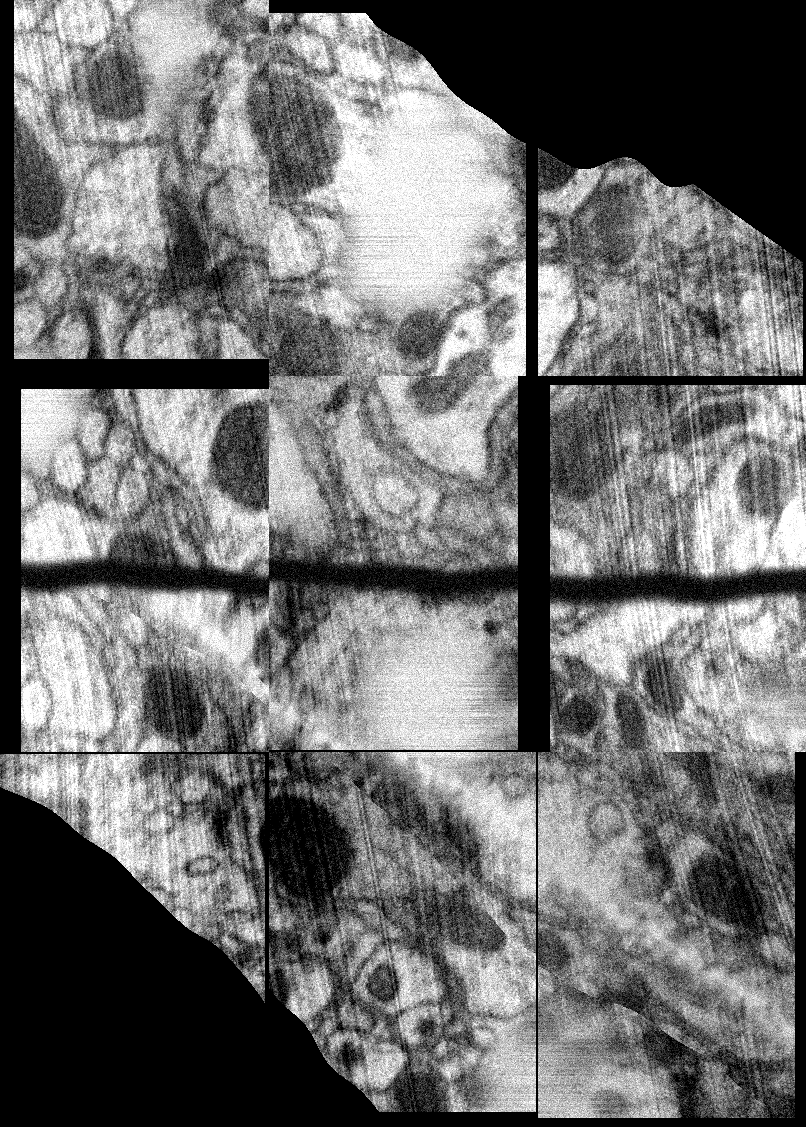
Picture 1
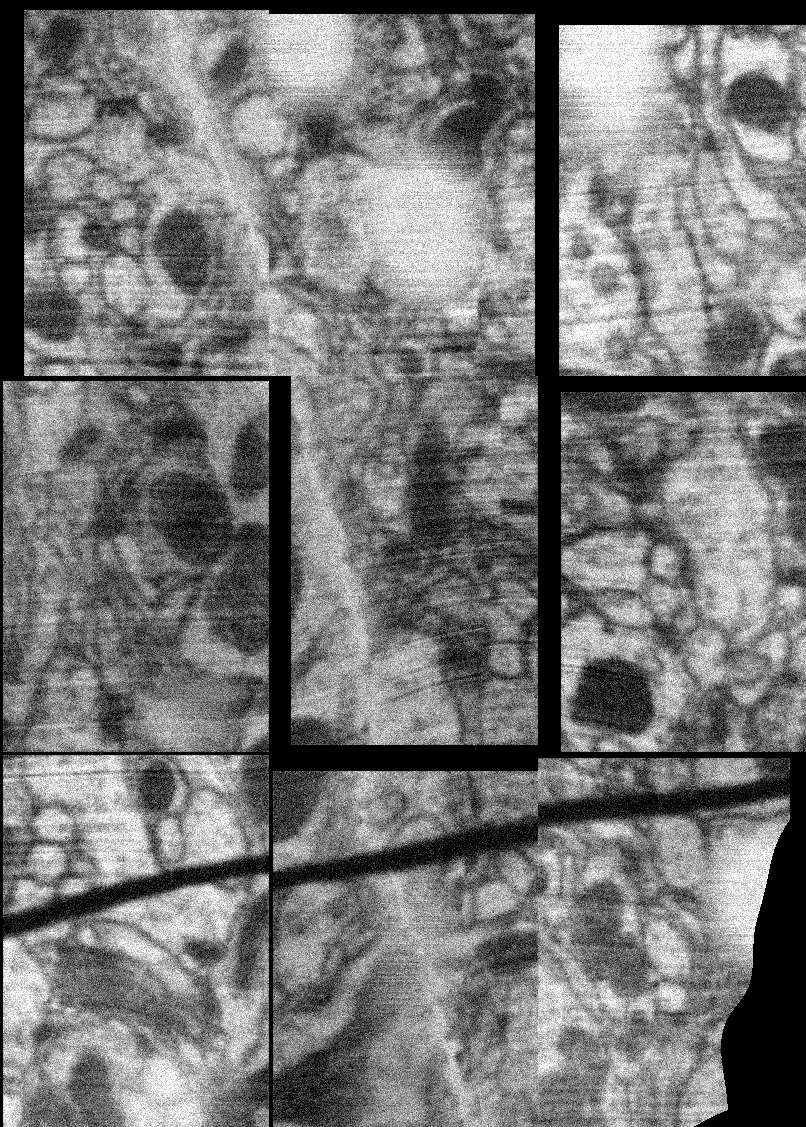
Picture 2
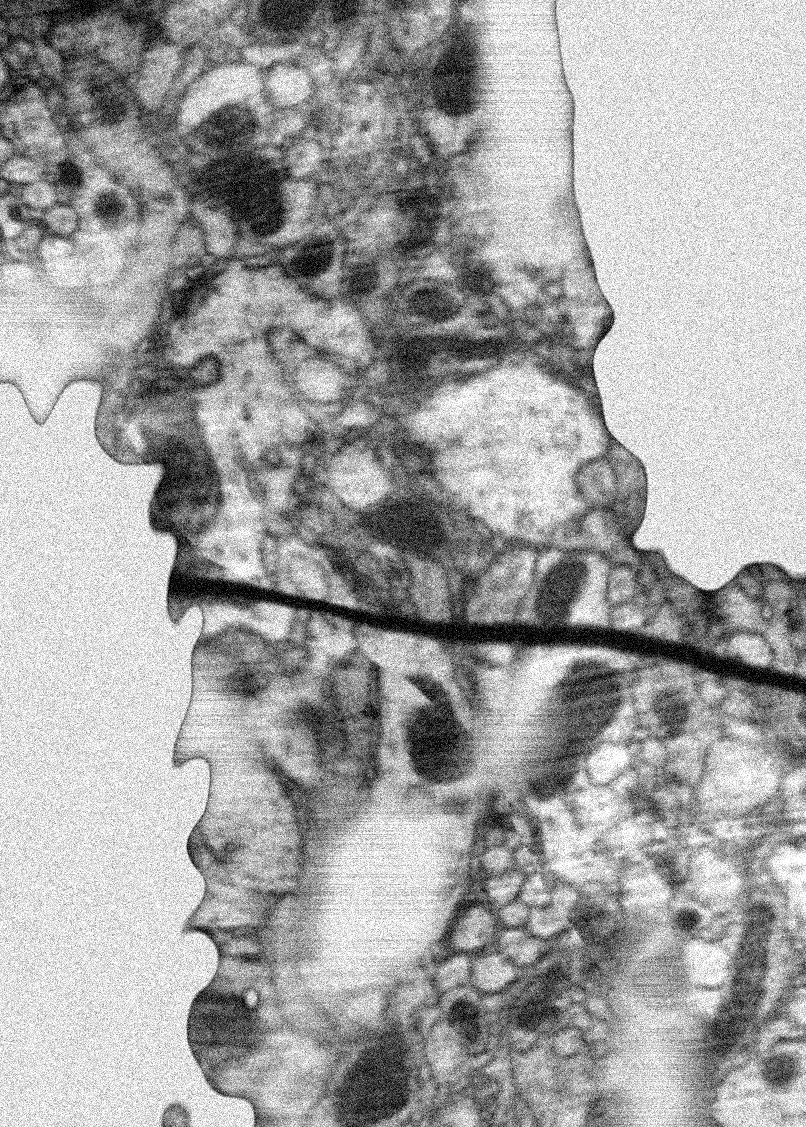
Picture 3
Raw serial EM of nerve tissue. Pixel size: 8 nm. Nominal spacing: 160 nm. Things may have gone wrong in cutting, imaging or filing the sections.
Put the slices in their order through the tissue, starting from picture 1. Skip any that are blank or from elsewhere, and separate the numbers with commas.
1, 3, 2

